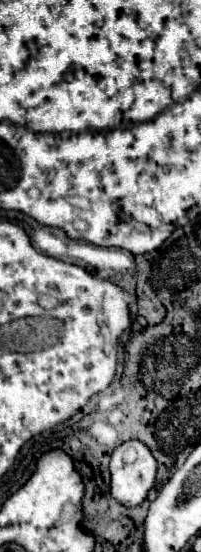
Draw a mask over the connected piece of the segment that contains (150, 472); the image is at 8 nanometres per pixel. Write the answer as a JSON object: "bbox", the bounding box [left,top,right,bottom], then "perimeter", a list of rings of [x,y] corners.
{"bbox":[110,441,156,507],"perimeter":[[[140,441],[122,443],[110,459],[110,493],[124,507],[144,503],[156,481],[156,461]]]}

